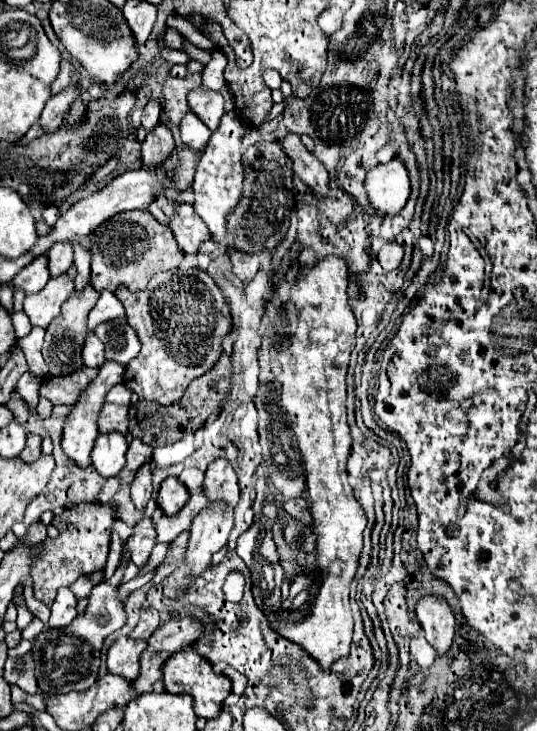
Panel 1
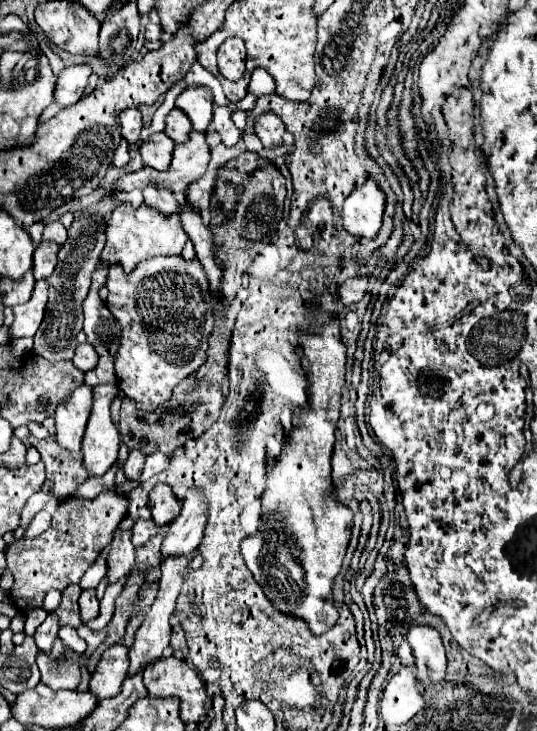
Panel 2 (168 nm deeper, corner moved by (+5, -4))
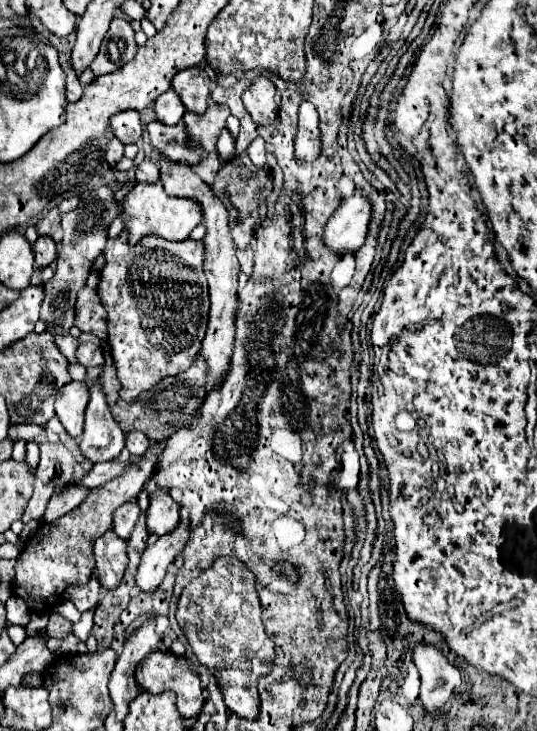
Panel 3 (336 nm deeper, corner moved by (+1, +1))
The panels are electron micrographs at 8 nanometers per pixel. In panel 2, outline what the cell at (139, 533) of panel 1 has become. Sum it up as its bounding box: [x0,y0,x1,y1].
[105,530,135,582]

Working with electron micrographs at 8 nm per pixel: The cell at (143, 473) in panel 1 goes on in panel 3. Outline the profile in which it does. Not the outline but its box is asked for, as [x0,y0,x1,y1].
[127,431,149,457]

